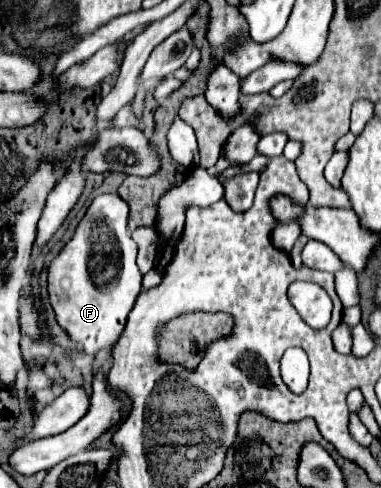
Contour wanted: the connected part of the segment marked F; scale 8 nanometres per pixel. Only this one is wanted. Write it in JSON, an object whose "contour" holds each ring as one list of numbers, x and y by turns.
{"contour":[[98,194,88,206,78,228,74,230,74,236,48,264,48,298,56,320,66,330,68,338,76,342,82,352,94,358,100,352,112,352,112,346,124,332,128,312,132,310,136,296,140,294,142,274,136,266,136,242,128,234,128,212,128,204,118,194]]}

